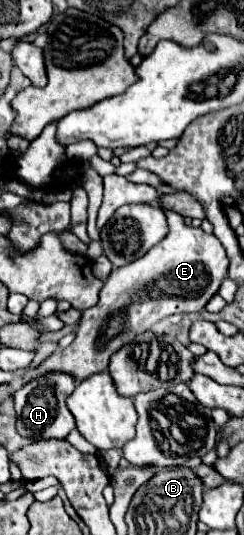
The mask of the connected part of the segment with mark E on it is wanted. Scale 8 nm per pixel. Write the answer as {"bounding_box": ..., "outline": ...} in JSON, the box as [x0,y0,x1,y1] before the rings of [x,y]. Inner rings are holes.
{"bounding_box":[23,209,227,381],"outline":[[[165,209],[165,217],[169,225],[167,237],[137,261],[115,267],[99,293],[99,303],[83,311],[83,325],[79,323],[73,343],[49,355],[37,369],[27,371],[23,381],[31,381],[49,371],[65,371],[77,381],[83,381],[93,373],[105,371],[115,351],[149,331],[157,321],[175,313],[201,311],[207,305],[227,273],[225,249],[215,235],[205,233],[201,227],[187,225],[179,213]]]}

